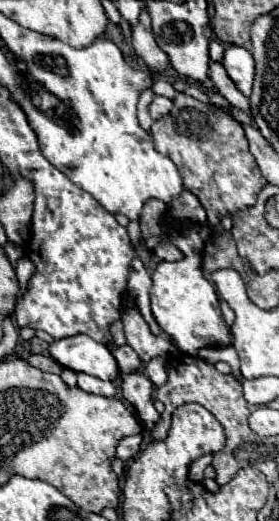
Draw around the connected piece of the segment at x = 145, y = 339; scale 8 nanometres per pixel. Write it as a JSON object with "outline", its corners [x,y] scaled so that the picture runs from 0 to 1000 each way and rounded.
{"outline":[[[491,591],[441,595],[434,618],[441,618],[441,630],[448,630],[455,660],[498,679],[498,687],[513,695],[534,695],[563,683],[599,683],[620,672],[620,660],[613,660],[606,649],[541,641],[534,626],[520,622],[520,614],[498,603]]]}

